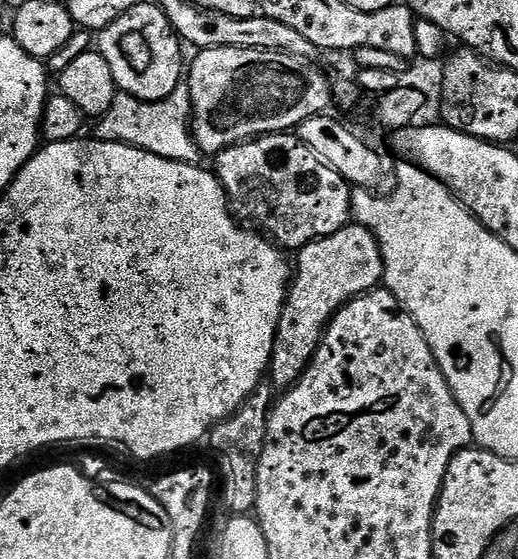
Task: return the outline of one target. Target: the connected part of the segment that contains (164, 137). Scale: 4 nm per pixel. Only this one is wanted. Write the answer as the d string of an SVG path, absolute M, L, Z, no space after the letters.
M179 87L159 101L141 101L132 95L119 92L112 107L103 113L97 122L97 140L119 141L125 145L135 145L152 155L160 155L173 161L197 162L200 157L198 143L192 132L192 102L189 88Z

